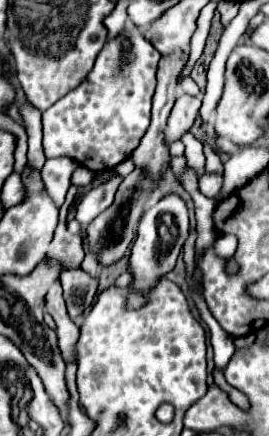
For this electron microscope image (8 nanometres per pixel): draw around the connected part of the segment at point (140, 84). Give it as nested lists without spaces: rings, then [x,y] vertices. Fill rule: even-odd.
[[[124,31],[116,39],[108,41],[96,57],[96,67],[92,69],[92,75],[88,75],[88,81],[76,87],[76,91],[70,91],[58,103],[54,103],[52,109],[42,113],[46,157],[50,159],[66,155],[96,173],[114,169],[118,163],[128,159],[150,125],[150,107],[156,87],[158,61],[160,53],[142,37],[140,31]]]

